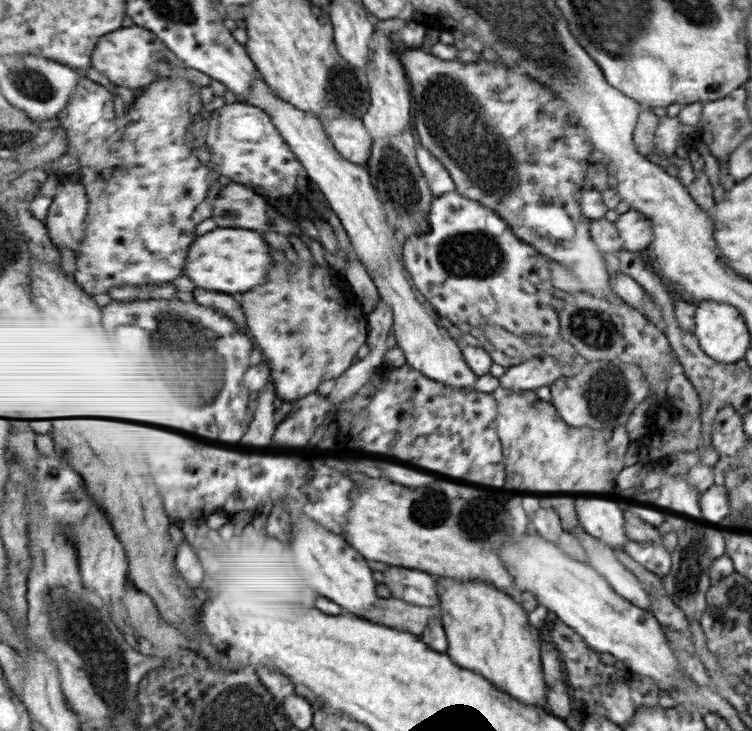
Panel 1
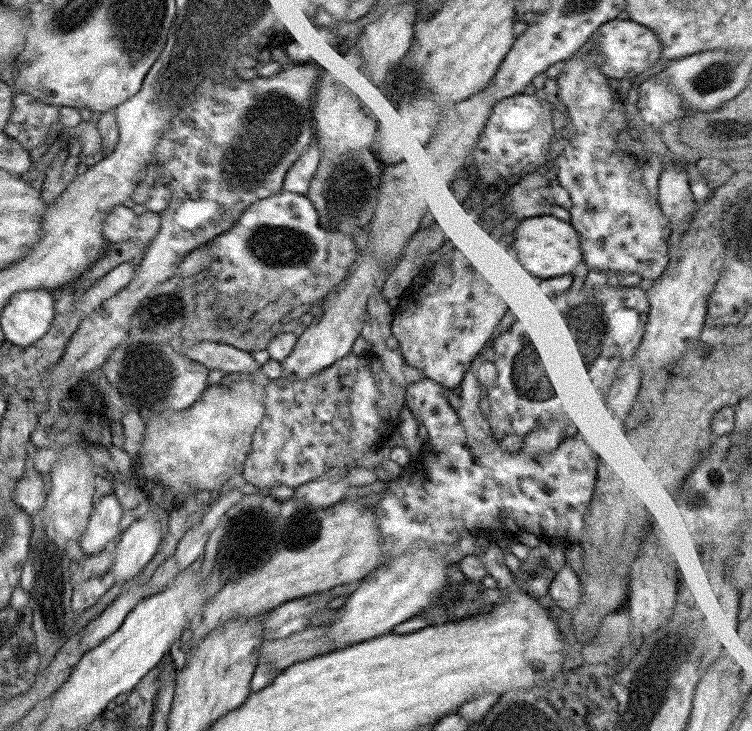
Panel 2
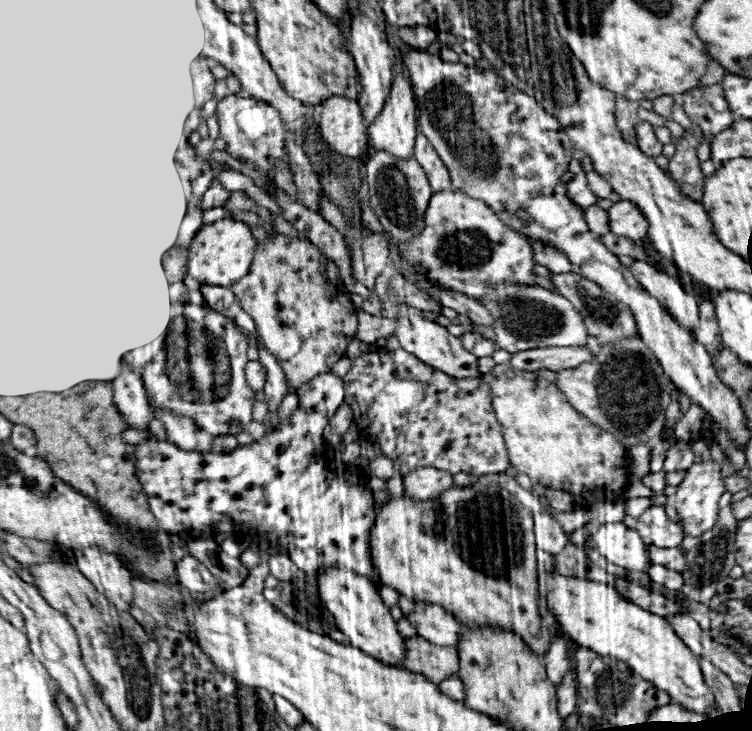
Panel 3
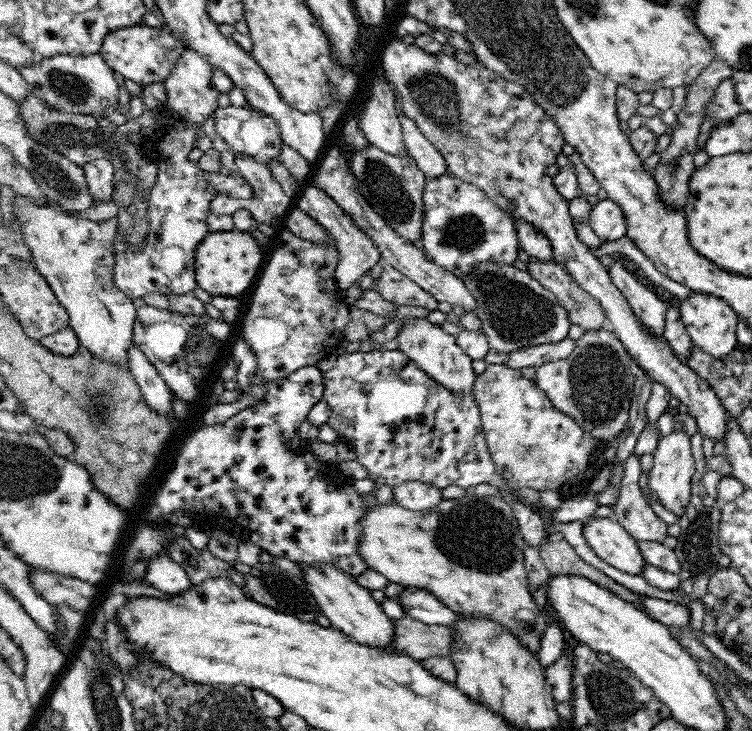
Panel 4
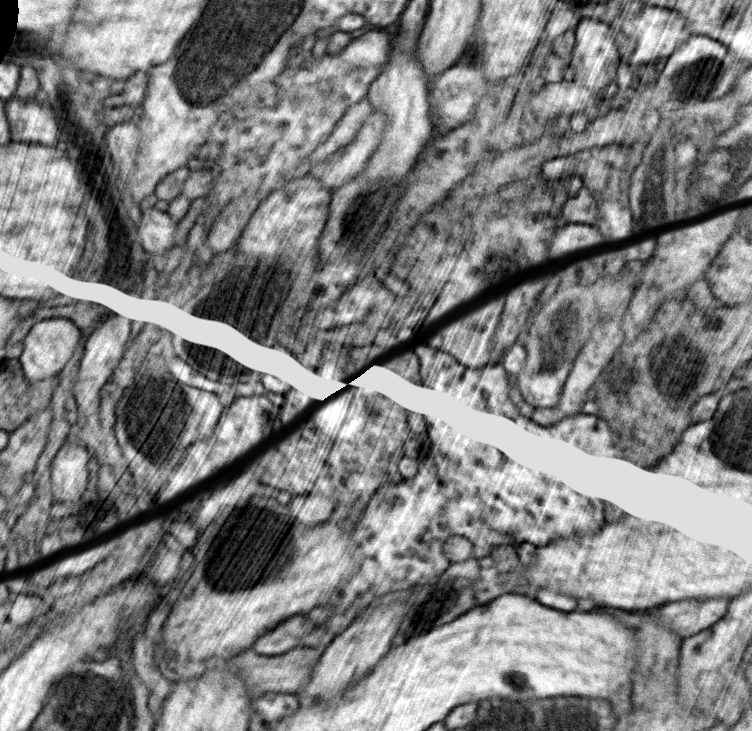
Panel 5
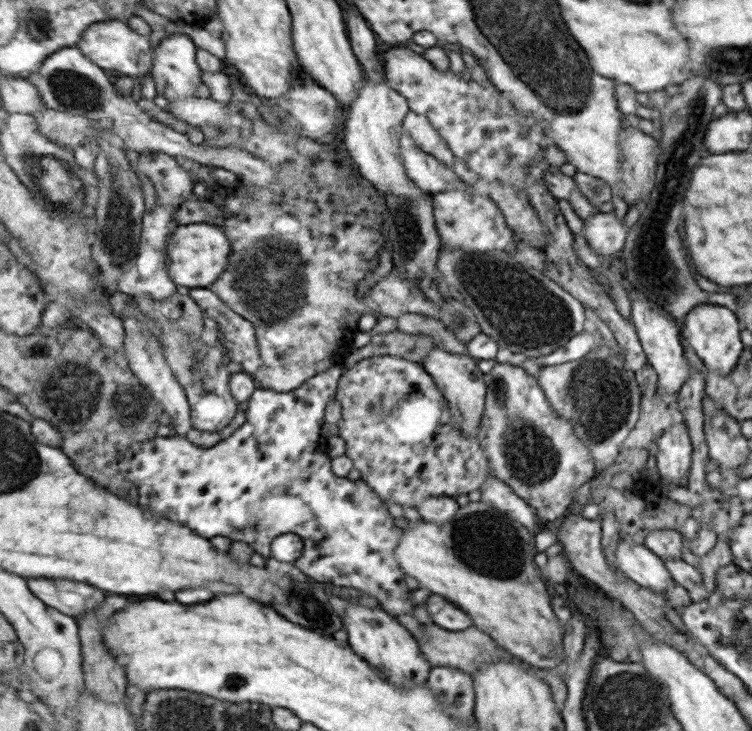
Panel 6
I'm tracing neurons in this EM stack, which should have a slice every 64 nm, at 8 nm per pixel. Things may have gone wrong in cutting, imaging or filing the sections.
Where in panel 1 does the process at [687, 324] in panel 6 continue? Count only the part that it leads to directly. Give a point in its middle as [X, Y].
[722, 333]

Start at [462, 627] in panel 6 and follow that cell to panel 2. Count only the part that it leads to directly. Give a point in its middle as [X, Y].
[281, 622]

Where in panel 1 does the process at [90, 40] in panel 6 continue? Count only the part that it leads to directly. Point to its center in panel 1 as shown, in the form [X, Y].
[133, 57]

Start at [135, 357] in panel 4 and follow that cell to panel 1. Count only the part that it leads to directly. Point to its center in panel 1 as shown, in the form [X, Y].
[234, 472]

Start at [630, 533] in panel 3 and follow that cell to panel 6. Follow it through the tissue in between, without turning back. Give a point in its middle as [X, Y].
[644, 566]

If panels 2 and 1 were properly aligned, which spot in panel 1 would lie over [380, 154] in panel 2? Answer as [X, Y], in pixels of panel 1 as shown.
[365, 153]

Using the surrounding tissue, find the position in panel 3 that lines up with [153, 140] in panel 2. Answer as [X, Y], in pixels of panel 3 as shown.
[579, 131]

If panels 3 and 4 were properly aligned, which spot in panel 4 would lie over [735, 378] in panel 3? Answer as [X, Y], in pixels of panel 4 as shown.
[700, 363]

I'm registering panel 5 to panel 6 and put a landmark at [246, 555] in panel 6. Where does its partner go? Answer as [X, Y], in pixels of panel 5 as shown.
[499, 558]

